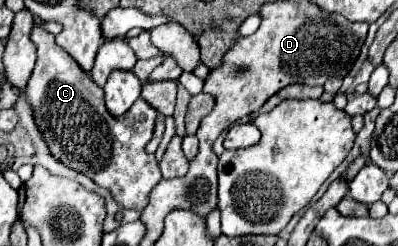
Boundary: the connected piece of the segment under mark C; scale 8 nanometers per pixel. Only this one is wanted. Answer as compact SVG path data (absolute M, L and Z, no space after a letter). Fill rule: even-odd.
M33 26L31 40L37 48L37 64L25 94L37 114L37 124L51 154L73 170L85 172L95 184L111 190L115 202L123 208L143 210L153 186L163 178L155 154L145 152L153 136L157 112L139 98L129 112L113 118L103 104L103 90L55 44L53 34L41 26ZM83 148L87 152L83 152Z

